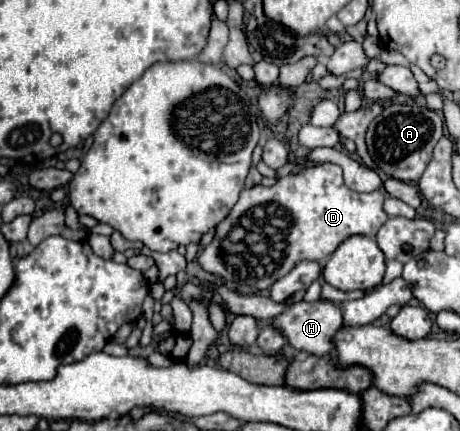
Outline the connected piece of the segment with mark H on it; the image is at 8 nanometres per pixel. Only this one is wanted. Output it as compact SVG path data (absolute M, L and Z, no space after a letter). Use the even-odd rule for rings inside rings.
M298 301L290 305L286 311L282 311L278 317L272 319L272 327L278 329L282 335L286 335L288 343L294 349L312 353L312 355L328 355L334 349L334 333L342 327L342 309L330 301Z

